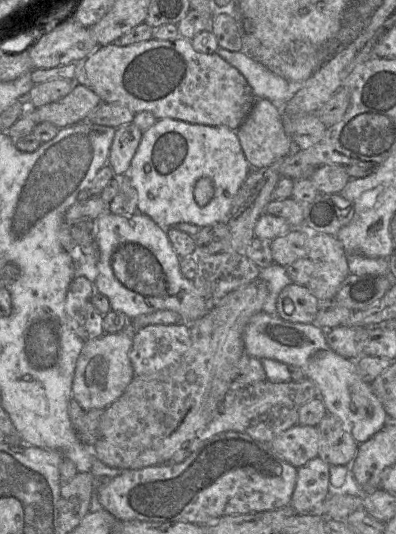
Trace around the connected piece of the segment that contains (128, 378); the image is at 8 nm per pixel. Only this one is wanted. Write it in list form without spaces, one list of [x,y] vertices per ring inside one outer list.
[[[130,330],[104,334],[85,342],[82,346],[75,367],[72,399],[77,401],[86,412],[92,409],[106,409],[124,393],[134,379],[135,375],[129,358],[132,334]]]

